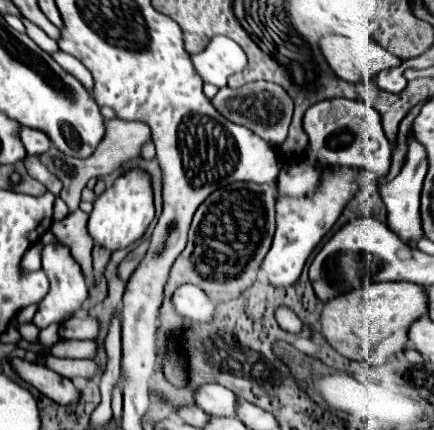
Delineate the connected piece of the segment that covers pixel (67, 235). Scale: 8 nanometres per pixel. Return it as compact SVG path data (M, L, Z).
M78 209L72 215L68 215L66 219L54 223L52 233L60 239L60 243L64 243L70 249L72 257L88 273L88 271L92 271L92 255L90 255L92 239L88 237L86 221L88 221L88 215Z

